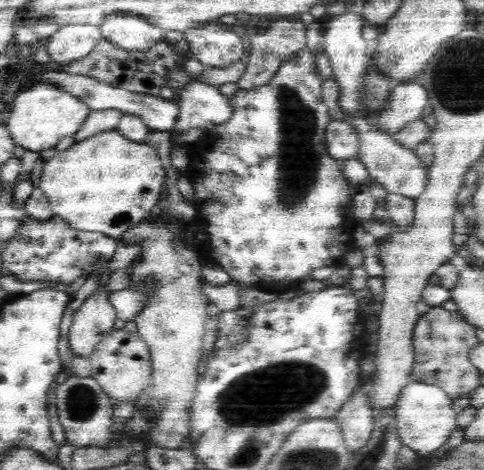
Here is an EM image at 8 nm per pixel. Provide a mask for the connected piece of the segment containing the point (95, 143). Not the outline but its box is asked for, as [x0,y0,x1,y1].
[37,130,165,239]

